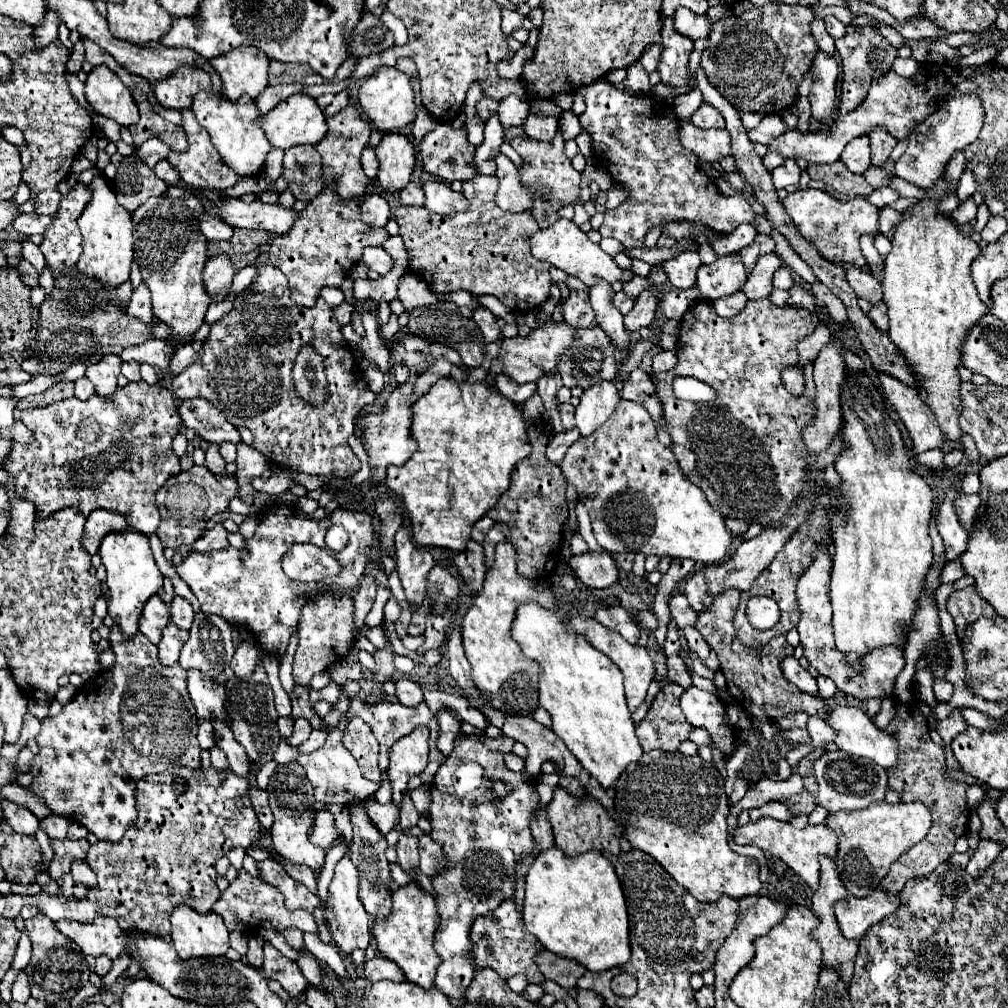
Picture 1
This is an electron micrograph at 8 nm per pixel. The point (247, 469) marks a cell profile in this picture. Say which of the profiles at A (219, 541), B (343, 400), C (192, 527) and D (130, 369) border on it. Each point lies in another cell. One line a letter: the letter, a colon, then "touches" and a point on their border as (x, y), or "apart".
A: apart
B: touches (261, 452)
C: touches (237, 487)
D: apart

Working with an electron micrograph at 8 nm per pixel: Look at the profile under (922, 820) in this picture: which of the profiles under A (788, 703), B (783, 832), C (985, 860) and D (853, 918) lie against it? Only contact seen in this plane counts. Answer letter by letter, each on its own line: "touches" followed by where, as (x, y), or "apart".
A: apart
B: touches (835, 835)
C: apart
D: touches (863, 896)

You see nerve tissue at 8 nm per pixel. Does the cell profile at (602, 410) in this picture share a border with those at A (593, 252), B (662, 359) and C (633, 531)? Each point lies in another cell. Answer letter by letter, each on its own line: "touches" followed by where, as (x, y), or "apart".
A: apart
B: apart
C: touches (604, 421)

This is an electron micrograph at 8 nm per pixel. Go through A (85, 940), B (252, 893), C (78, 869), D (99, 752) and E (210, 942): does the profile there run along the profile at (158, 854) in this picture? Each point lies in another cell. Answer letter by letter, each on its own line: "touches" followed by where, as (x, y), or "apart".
A: touches (94, 919)
B: touches (216, 901)
C: touches (92, 872)
D: touches (135, 807)
E: touches (189, 907)

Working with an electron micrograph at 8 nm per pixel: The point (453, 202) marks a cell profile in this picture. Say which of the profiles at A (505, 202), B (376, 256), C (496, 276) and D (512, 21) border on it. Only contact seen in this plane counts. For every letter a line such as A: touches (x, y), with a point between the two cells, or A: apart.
A: apart
B: apart
C: touches (449, 212)
D: apart

